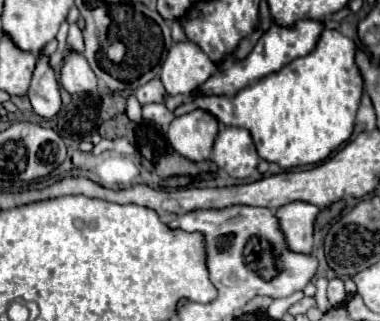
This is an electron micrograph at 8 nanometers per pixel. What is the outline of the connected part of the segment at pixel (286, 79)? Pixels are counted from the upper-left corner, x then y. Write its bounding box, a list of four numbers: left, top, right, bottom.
[175,29,363,169]

